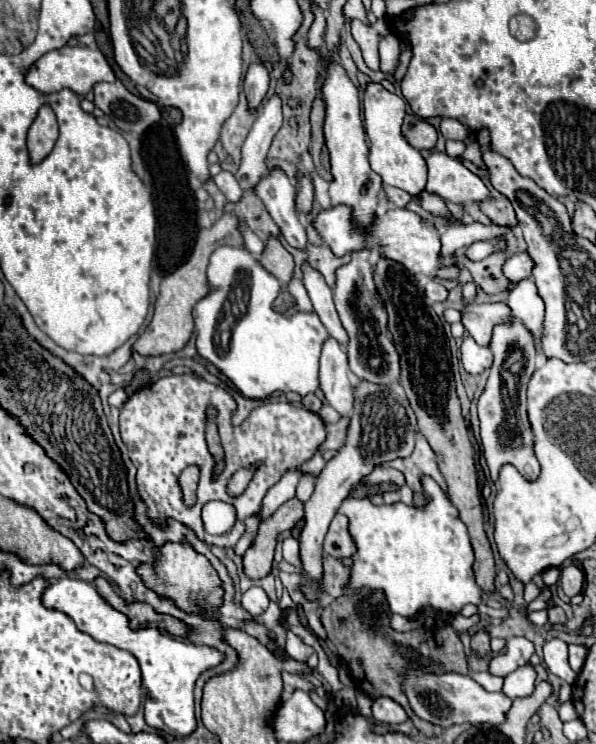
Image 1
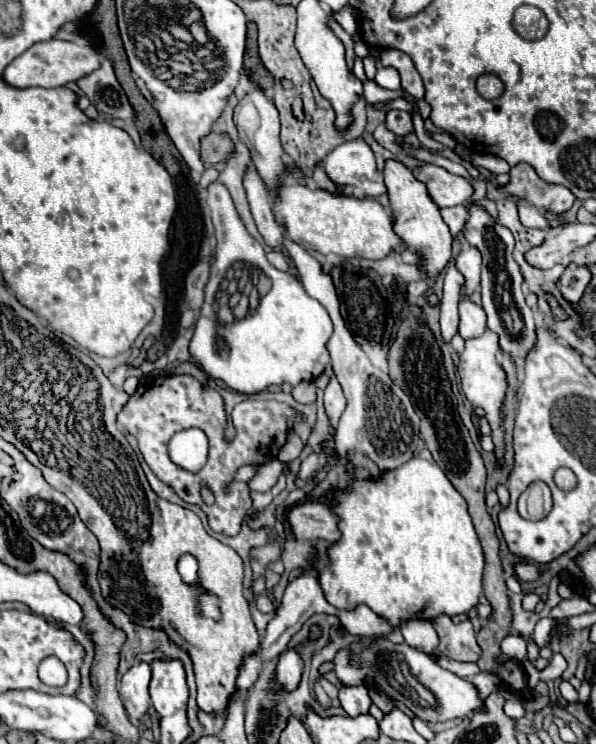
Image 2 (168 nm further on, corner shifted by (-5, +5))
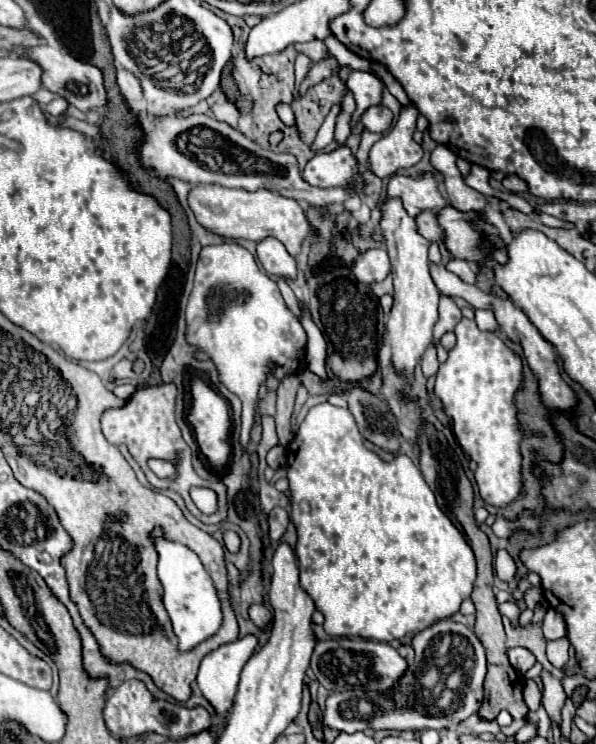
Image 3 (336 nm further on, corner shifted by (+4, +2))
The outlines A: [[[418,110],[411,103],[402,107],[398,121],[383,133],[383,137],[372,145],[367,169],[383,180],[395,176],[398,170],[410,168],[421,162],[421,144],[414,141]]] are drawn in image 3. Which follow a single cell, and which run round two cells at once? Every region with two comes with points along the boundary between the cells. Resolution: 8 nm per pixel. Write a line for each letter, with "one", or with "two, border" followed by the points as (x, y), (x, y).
A: one

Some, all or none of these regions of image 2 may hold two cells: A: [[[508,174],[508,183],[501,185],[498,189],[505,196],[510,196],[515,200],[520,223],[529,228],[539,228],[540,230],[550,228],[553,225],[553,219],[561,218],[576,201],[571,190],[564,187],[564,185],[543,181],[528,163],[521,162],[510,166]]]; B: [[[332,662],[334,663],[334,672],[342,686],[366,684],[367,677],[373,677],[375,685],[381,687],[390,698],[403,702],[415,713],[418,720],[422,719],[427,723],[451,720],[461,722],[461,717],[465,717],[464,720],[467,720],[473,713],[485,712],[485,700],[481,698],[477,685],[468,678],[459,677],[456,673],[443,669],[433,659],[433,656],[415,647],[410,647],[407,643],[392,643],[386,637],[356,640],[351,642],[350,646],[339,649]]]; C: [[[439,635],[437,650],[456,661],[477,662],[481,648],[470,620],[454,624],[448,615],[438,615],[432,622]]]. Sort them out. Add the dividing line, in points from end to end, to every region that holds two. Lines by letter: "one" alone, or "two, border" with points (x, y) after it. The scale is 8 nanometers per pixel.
A: one
B: one
C: one

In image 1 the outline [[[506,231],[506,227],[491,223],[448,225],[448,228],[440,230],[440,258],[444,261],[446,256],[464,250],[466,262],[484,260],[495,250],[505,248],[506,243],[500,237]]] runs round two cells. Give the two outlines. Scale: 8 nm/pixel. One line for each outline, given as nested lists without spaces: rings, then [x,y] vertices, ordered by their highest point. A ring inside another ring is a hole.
[[[471,223],[461,226],[448,225],[448,228],[440,230],[440,251],[442,261],[456,251],[465,250],[477,241],[493,241],[499,239],[507,231],[506,227]]]
[[[495,239],[493,241],[477,241],[465,249],[466,262],[473,262],[484,260],[487,256],[492,254],[495,250],[502,250],[506,246],[503,239]]]

